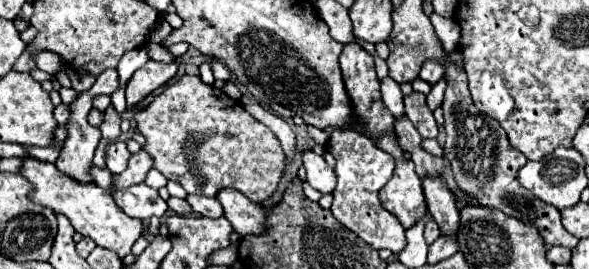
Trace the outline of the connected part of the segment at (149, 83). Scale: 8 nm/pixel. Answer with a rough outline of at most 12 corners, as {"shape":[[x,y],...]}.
{"shape":[[148,60],[126,84],[128,108],[164,86],[176,62]]}

